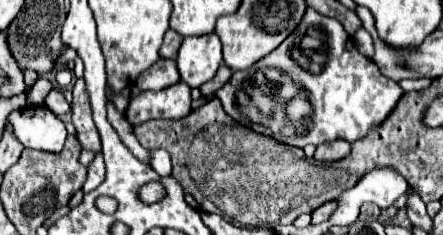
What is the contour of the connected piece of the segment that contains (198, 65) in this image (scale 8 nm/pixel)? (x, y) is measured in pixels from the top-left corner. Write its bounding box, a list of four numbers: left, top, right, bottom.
[177,33,221,87]

